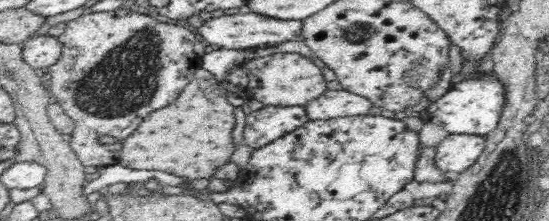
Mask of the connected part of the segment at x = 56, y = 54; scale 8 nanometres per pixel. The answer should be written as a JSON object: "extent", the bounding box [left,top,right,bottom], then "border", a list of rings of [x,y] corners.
{"extent":[21,34,62,70],"border":[[[49,34],[33,35],[24,43],[21,43],[22,59],[33,70],[37,68],[47,69],[53,65],[62,54],[62,43],[58,37]]]}

